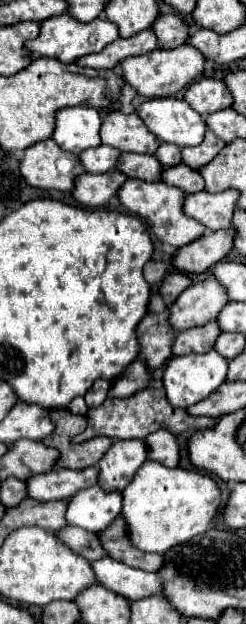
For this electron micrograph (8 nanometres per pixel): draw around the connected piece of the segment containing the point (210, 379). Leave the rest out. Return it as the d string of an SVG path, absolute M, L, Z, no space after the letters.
M209 351L205 355L193 353L193 355L183 355L183 357L171 357L163 373L163 387L167 393L167 401L181 409L195 405L197 401L211 395L225 381L225 375L227 375L227 359L223 359L215 351Z

